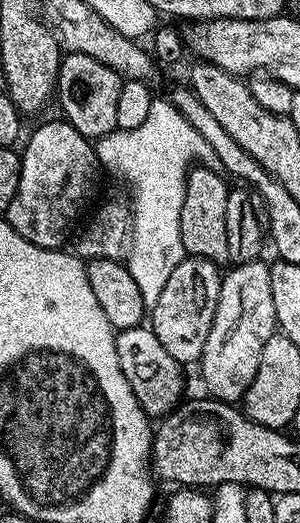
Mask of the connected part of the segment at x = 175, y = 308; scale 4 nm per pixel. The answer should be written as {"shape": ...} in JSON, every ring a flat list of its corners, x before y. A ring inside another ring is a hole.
{"shape":[[184,258,163,285,161,296,150,311,150,329,171,360,199,360,204,354,206,337,210,337,210,325,214,325,214,313,218,309,220,296,222,271,215,265,217,264,211,258]]}

